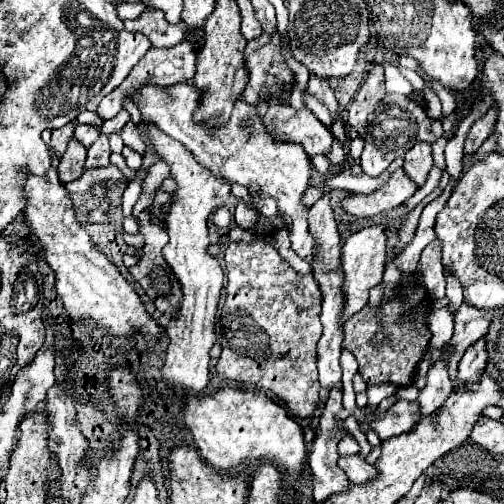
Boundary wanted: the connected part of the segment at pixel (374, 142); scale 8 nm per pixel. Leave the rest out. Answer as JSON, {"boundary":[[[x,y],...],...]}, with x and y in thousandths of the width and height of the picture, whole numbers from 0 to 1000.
{"boundary":[[[768,187],[768,194],[732,230],[724,262],[724,298],[716,306],[716,333],[732,349],[752,349],[788,310],[800,310],[823,282],[859,282],[875,270],[875,234],[851,238],[843,218],[827,202],[796,187]]]}

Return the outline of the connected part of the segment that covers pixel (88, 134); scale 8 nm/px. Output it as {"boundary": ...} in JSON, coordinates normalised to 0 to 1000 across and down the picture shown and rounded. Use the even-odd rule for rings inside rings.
{"boundary":[[[161,246],[161,250],[149,250],[149,266],[145,266],[157,282],[169,282],[169,290],[181,290],[196,270],[200,270],[200,258],[192,250],[177,250],[177,246]]]}

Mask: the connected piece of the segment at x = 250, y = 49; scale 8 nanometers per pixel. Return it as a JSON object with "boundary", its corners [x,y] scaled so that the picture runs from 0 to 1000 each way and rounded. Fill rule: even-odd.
{"boundary":[[[542,63],[538,75],[518,67],[514,75],[490,83],[486,95],[486,135],[494,143],[494,159],[482,179],[482,198],[494,210],[514,210],[518,183],[526,175],[542,175],[550,167],[577,167],[577,139],[562,127],[562,111],[554,107],[554,63]]]}

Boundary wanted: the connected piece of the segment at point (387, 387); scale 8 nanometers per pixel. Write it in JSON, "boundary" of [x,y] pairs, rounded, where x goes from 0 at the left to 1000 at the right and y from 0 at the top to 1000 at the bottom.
{"boundary":[[[764,758],[754,764],[730,764],[726,782],[730,788],[730,806],[748,806],[760,792],[778,786],[790,766],[774,760]]]}

